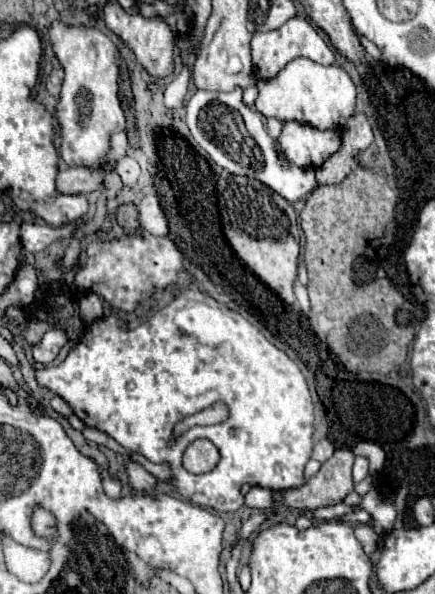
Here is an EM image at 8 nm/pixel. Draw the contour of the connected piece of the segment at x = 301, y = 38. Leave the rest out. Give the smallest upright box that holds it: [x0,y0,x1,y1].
[250,17,334,81]

